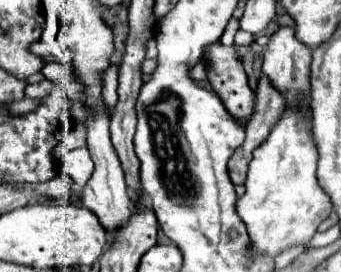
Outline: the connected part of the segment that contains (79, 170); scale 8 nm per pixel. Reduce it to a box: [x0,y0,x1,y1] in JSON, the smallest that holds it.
[60,148,94,188]

